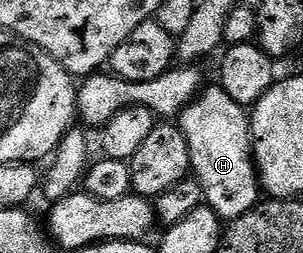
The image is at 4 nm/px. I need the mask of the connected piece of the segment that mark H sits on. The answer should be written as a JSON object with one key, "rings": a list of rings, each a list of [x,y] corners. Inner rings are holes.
{"rings":[[[207,86],[189,107],[179,113],[177,123],[185,134],[185,142],[189,142],[191,172],[201,186],[206,207],[212,208],[220,220],[230,222],[241,218],[250,208],[260,203],[261,185],[259,174],[255,170],[255,157],[251,151],[251,118],[244,105],[233,102],[233,98],[229,98],[223,88]]]}

